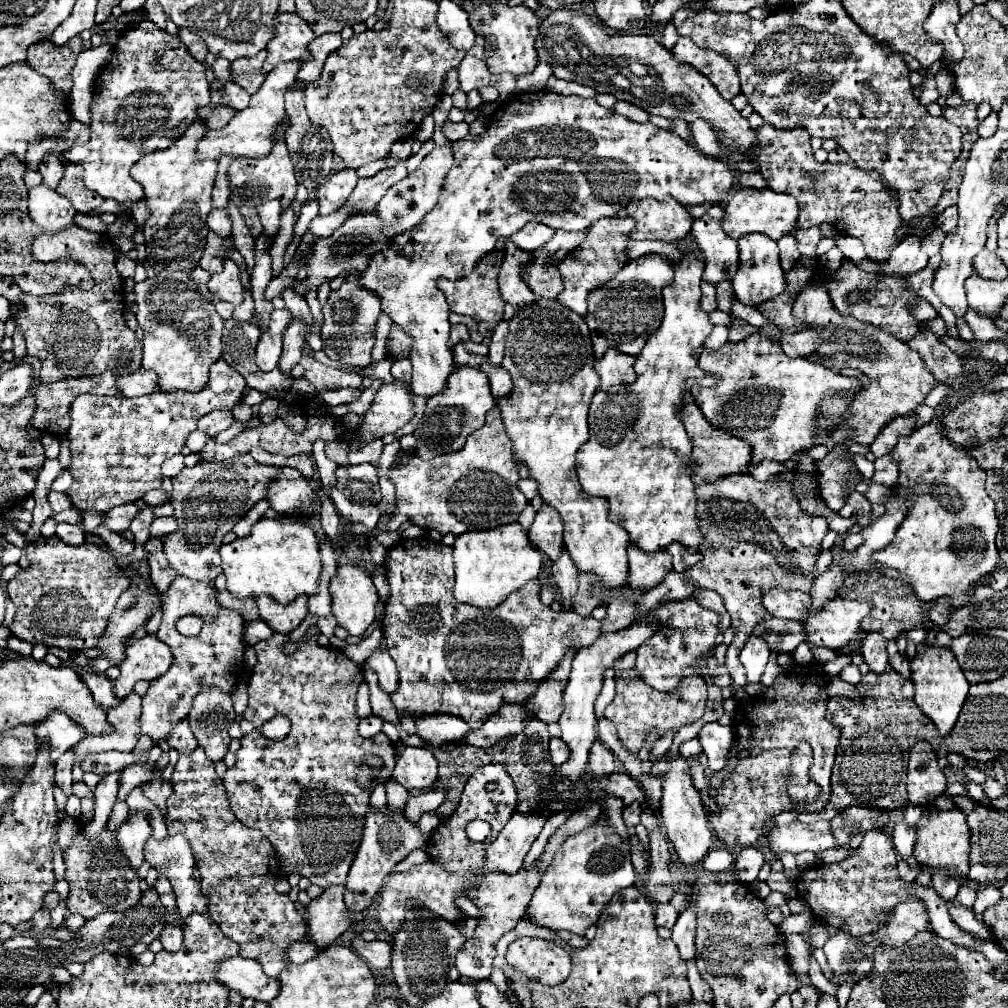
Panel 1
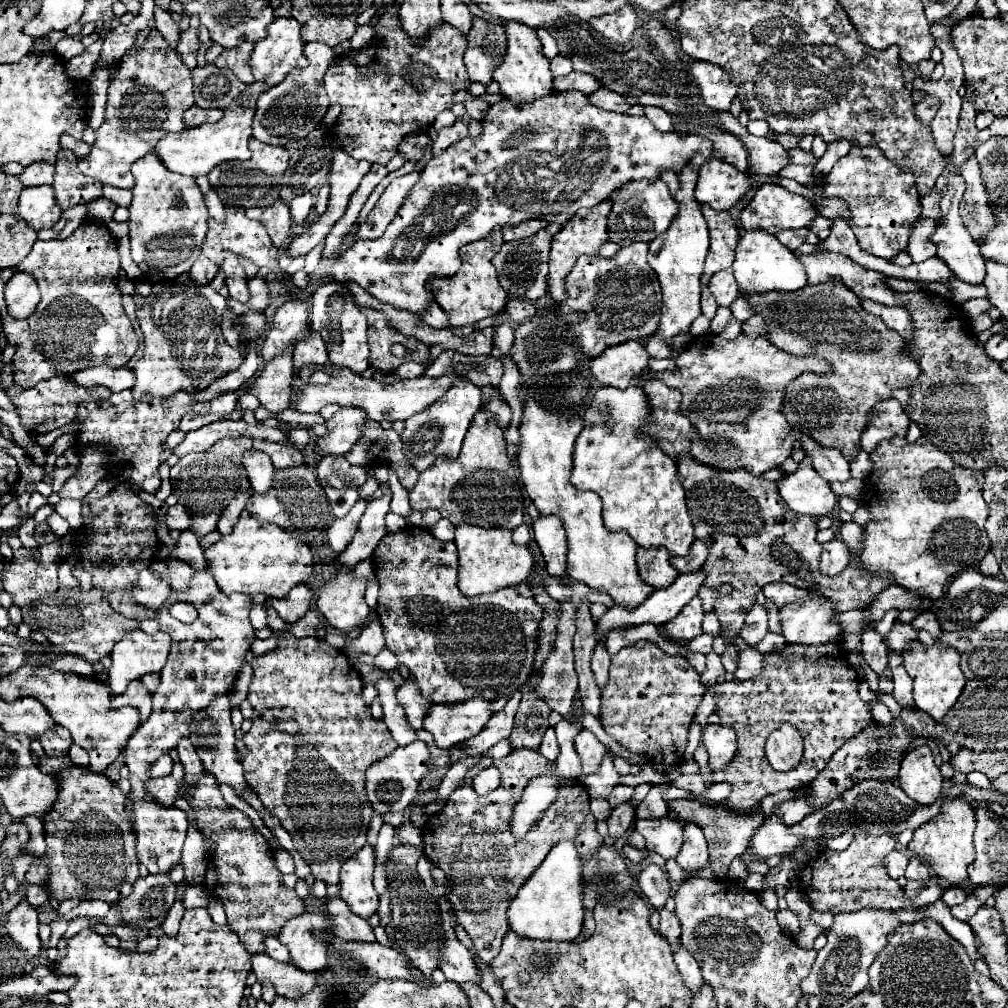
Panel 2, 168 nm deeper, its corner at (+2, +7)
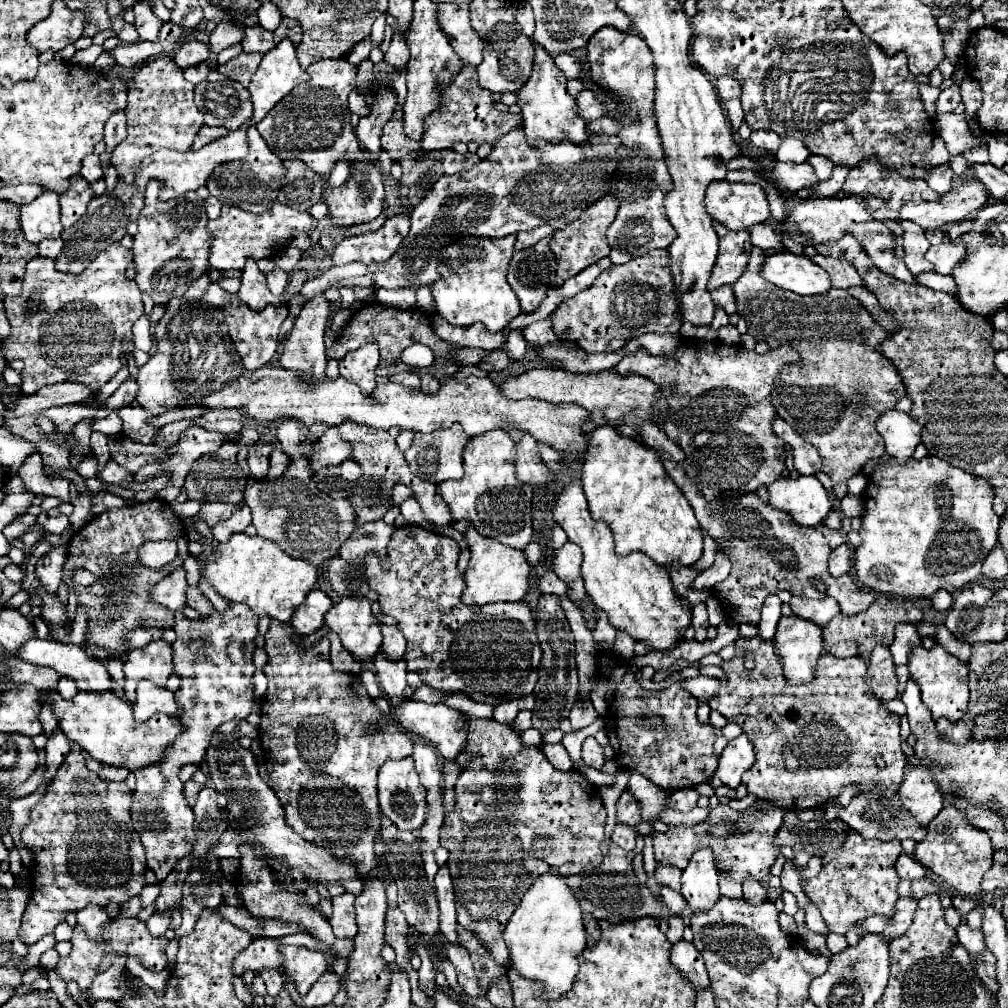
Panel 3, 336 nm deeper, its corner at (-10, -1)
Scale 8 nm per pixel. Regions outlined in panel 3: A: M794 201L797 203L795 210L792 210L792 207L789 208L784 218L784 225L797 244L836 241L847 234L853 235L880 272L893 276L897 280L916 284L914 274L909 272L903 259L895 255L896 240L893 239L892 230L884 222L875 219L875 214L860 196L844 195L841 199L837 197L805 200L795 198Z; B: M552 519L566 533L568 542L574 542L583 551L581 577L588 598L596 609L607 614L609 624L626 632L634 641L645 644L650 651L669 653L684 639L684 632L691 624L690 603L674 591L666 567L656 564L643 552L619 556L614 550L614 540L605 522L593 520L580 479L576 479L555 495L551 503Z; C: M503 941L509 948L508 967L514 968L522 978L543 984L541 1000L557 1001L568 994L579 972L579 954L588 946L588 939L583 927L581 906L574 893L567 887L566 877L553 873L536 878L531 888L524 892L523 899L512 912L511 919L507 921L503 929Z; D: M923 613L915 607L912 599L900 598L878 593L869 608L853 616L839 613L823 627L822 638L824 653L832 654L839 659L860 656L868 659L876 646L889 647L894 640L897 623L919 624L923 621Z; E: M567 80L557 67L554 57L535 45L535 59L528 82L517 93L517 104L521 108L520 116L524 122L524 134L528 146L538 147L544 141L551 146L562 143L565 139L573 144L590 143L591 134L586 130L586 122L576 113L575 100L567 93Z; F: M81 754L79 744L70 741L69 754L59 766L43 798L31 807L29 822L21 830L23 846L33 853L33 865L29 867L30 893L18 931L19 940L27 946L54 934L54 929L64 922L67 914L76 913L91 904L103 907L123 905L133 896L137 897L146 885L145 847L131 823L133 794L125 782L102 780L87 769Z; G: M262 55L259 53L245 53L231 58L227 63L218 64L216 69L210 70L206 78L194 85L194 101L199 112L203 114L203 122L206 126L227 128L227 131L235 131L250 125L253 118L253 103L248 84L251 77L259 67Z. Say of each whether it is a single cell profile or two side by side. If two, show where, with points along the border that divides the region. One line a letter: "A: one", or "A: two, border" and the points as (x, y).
A: one
B: one
C: one
D: one
E: one
F: one
G: two, border (216, 69), (232, 79), (247, 88)

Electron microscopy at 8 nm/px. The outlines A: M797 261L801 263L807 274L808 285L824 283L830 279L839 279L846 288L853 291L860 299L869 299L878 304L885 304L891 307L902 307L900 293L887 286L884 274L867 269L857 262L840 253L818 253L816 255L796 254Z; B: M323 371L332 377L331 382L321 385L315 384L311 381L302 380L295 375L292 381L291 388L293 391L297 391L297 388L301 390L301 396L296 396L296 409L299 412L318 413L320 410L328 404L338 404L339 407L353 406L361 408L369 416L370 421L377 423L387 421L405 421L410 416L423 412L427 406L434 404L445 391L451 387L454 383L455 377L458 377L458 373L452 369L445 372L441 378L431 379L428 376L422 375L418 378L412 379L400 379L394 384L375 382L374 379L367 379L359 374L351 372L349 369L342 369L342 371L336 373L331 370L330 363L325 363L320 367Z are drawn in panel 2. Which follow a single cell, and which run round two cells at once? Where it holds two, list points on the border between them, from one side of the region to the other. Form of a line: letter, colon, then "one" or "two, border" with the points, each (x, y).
A: one
B: one

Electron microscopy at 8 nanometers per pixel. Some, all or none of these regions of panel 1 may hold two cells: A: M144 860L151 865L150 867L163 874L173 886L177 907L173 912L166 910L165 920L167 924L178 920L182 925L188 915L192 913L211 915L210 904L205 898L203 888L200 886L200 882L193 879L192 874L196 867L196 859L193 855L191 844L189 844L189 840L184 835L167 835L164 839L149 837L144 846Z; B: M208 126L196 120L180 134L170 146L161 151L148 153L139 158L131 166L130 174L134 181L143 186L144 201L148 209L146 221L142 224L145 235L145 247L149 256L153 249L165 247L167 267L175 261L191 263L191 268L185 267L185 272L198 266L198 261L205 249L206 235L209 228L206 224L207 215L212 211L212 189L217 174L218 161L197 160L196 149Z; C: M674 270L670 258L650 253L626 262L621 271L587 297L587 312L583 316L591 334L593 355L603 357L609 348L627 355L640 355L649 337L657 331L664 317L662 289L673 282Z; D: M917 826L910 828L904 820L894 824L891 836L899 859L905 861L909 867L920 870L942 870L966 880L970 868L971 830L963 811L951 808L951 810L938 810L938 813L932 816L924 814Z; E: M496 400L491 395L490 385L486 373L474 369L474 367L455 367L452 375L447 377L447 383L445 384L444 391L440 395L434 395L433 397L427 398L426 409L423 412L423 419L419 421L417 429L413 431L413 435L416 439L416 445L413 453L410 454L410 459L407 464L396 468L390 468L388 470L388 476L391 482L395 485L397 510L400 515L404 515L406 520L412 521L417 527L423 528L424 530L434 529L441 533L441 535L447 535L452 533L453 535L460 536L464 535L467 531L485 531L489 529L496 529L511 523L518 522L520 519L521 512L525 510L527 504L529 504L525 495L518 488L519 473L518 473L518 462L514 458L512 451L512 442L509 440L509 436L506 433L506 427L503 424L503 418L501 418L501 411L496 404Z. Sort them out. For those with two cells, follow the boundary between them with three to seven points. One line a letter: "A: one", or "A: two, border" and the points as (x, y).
A: one
B: one
C: one
D: two, border (916, 828), (912, 856), (923, 868)
E: two, border (495, 403), (485, 413), (484, 423), (465, 439), (458, 450), (429, 460), (413, 453)

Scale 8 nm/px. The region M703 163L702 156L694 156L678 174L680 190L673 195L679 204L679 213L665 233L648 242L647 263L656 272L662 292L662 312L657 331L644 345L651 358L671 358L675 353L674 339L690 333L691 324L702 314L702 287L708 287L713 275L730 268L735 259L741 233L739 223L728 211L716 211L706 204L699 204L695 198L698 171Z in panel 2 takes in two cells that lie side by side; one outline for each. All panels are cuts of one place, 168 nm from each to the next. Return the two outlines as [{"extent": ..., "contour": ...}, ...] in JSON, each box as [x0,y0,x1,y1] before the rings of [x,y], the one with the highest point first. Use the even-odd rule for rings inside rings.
[{"extent":[644,155,710,358],"contour":[[[700,155],[688,161],[683,172],[678,174],[680,190],[674,193],[679,213],[665,233],[648,242],[647,263],[656,272],[662,292],[661,318],[657,331],[644,345],[651,358],[671,358],[675,353],[674,339],[691,331],[691,324],[702,314],[700,299],[702,294],[701,275],[709,250],[710,234],[707,221],[702,214],[702,205],[697,202],[694,190],[698,171],[704,163]]]},{"extent":[701,204,741,287],"contour":[[[703,204],[702,214],[707,221],[710,245],[704,262],[701,284],[702,287],[708,287],[715,273],[730,268],[734,262],[741,227],[728,211],[716,211]]]}]

